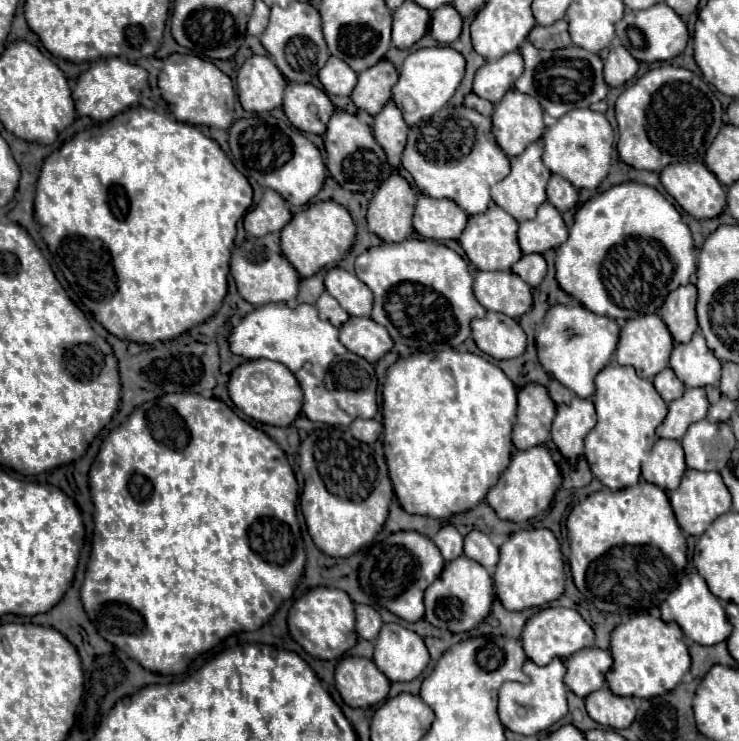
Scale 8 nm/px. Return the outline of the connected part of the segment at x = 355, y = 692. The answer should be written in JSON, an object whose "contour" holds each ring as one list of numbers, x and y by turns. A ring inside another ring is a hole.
{"contour":[[344,657,336,667,334,685,350,707,372,707,384,701,390,691,390,681,384,673,364,657]]}

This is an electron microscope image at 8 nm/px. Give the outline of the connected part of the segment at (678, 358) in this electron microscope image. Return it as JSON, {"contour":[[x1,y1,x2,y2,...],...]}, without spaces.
{"contour":[[700,329,694,333,690,343,676,343,670,369,686,387,706,387,720,381,720,361,708,349]]}

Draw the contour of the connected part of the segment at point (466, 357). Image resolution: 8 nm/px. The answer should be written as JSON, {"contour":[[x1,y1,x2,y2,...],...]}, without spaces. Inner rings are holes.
{"contour":[[446,349,440,353,416,353,416,355,410,355,406,359,398,359,394,365,388,367,384,387,382,387,382,419,384,419,382,421,382,425,384,425,384,439,382,439,384,455,386,455,386,463,388,463,388,471,390,471,390,481,392,481,394,493,396,493,402,509,406,513,414,513,414,515,448,519,456,513,466,513,466,511,474,509,486,497,488,489,492,485,496,485,496,481,500,479,500,475,508,467,510,455,512,455,510,435,512,435,512,425,516,421,516,387,504,375,504,371,500,367,496,367,494,363,486,361,480,355,460,353,454,349]]}

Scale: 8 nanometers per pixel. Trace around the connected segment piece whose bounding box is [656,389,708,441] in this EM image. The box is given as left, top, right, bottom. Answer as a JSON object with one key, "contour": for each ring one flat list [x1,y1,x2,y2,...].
{"contour":[[686,389,684,395,668,403,668,415,664,423,656,429,658,437,680,441,690,423,706,419,708,399,704,389]]}

